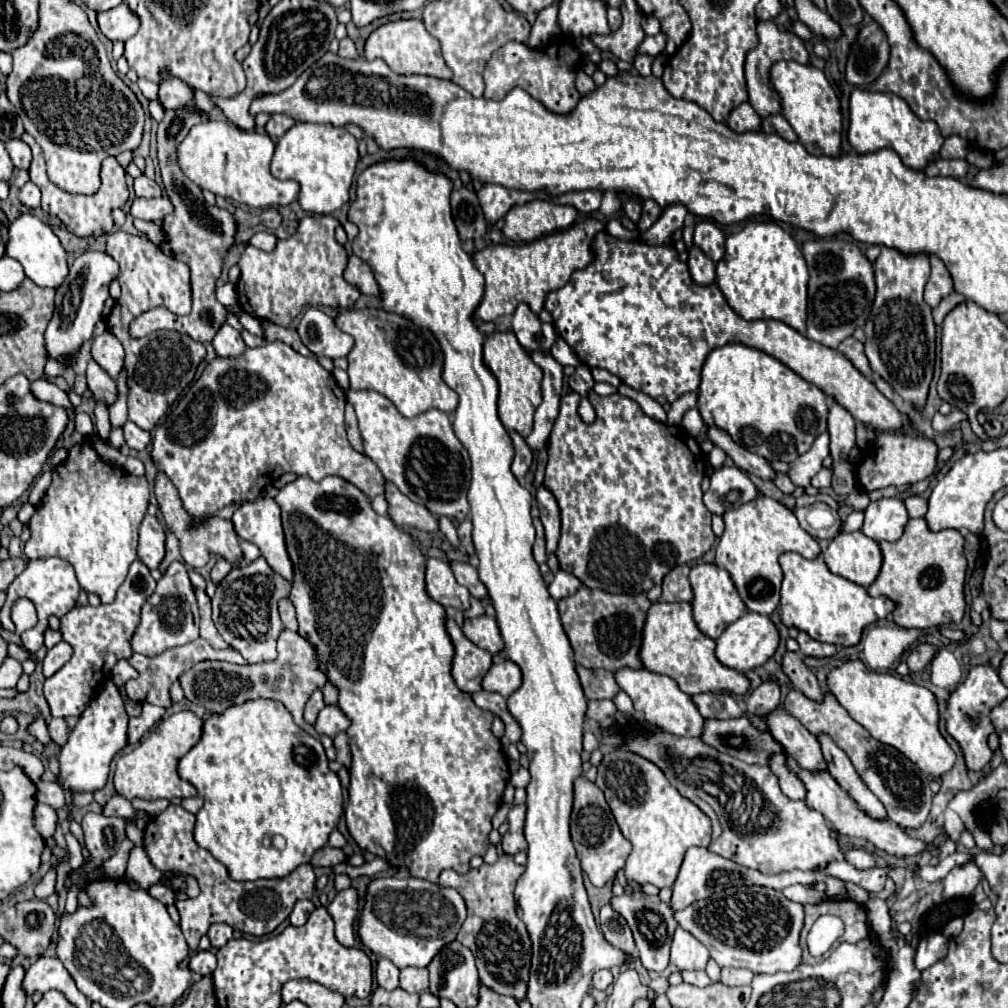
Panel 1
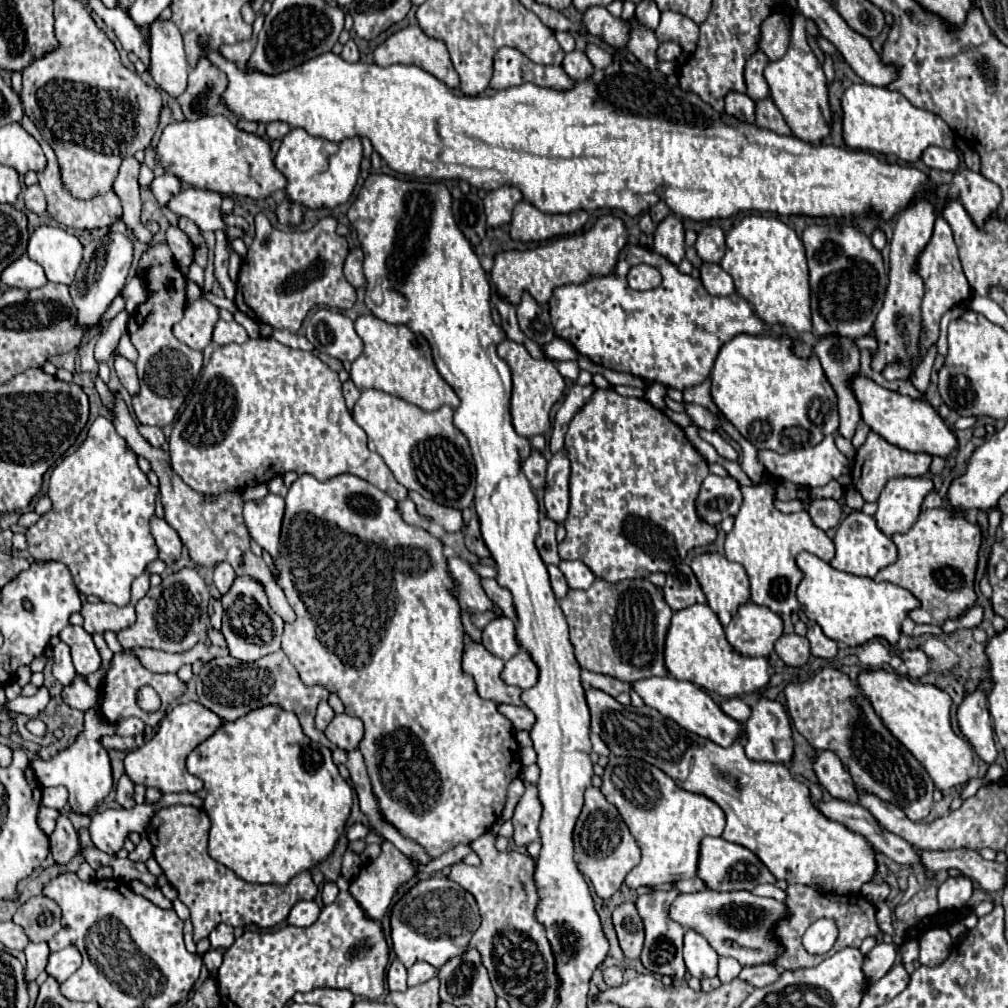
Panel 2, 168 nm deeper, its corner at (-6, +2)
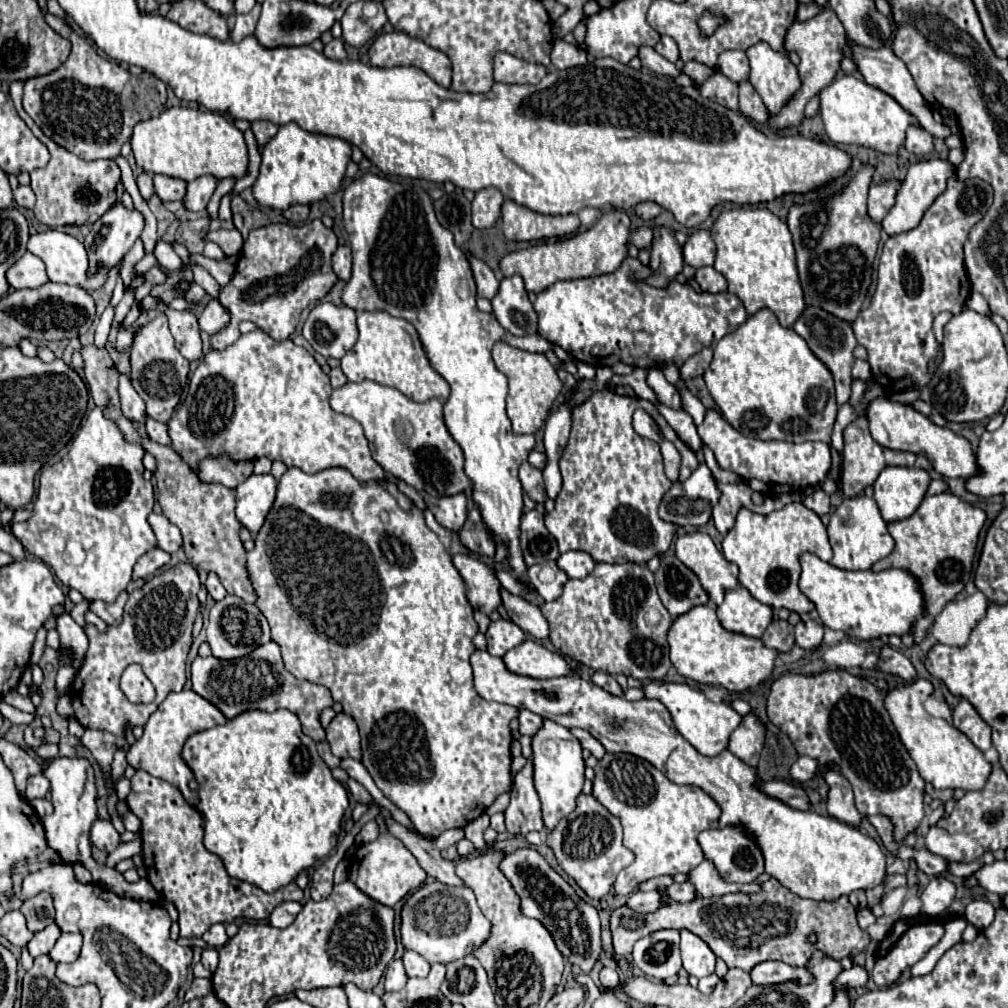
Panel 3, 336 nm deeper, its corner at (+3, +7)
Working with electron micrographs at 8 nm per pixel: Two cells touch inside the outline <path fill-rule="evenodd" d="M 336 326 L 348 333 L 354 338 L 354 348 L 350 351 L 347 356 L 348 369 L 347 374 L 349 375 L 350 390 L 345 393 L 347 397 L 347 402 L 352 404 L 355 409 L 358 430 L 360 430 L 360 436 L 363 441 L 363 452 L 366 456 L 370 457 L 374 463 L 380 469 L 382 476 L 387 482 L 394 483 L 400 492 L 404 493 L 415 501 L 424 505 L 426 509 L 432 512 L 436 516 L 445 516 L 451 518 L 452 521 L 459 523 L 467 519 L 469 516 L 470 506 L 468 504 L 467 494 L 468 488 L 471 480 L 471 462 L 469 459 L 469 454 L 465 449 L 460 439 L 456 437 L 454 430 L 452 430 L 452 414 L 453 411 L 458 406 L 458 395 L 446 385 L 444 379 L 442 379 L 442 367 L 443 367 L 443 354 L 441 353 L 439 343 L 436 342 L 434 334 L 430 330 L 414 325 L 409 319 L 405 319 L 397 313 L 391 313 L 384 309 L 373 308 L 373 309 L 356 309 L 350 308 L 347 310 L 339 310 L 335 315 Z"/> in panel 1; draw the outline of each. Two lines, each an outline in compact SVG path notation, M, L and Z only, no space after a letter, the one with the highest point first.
M381 307L339 310L335 322L341 331L354 338L354 348L347 356L349 389L374 390L385 395L403 417L416 417L431 409L452 416L458 406L458 395L442 379L444 358L430 330Z
M352 390L345 393L347 402L355 409L358 430L363 441L363 452L380 469L387 482L394 483L400 492L424 505L436 516L445 516L459 523L469 516L467 494L471 480L469 454L452 430L452 417L438 409L431 409L416 417L403 417L390 399L374 390Z

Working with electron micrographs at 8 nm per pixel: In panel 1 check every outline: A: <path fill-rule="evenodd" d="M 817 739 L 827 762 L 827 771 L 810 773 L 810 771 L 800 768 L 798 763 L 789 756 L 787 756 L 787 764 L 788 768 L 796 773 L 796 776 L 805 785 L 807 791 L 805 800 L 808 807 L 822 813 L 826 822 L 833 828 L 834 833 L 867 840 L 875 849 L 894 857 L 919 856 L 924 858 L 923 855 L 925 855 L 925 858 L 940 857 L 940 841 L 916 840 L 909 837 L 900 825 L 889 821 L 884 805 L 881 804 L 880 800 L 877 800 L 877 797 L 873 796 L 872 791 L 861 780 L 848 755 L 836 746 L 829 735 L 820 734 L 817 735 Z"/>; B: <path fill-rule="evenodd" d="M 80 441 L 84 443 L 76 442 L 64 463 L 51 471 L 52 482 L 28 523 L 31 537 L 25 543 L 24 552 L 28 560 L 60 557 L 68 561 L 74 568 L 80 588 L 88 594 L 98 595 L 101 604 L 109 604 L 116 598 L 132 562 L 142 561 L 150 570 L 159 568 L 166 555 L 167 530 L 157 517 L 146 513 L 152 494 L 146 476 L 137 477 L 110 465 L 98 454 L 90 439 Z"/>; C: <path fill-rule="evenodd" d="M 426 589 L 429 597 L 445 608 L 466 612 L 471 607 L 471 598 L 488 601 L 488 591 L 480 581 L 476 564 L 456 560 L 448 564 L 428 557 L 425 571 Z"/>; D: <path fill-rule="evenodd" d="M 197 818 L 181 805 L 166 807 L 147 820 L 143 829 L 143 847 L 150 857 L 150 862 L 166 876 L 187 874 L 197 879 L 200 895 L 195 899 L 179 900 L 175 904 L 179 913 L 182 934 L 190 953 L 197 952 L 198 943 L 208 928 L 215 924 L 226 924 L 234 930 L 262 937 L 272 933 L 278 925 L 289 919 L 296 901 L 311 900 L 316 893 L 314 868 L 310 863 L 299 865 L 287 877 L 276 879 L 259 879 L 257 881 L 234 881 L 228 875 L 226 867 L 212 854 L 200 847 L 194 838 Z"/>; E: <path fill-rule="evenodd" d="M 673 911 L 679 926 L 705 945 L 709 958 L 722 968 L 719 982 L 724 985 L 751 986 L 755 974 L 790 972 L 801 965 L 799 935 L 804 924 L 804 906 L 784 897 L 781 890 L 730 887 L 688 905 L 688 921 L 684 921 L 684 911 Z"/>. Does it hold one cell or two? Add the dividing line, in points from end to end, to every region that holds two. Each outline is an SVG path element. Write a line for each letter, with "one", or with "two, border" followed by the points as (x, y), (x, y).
A: two, border (826, 771), (861, 810), (872, 818), (887, 819)
B: two, border (147, 514), (141, 520), (138, 528), (136, 552), (139, 559)
C: two, border (451, 564), (453, 575), (469, 592), (471, 597)
D: one
E: two, border (722, 968), (724, 966), (743, 967), (755, 973)

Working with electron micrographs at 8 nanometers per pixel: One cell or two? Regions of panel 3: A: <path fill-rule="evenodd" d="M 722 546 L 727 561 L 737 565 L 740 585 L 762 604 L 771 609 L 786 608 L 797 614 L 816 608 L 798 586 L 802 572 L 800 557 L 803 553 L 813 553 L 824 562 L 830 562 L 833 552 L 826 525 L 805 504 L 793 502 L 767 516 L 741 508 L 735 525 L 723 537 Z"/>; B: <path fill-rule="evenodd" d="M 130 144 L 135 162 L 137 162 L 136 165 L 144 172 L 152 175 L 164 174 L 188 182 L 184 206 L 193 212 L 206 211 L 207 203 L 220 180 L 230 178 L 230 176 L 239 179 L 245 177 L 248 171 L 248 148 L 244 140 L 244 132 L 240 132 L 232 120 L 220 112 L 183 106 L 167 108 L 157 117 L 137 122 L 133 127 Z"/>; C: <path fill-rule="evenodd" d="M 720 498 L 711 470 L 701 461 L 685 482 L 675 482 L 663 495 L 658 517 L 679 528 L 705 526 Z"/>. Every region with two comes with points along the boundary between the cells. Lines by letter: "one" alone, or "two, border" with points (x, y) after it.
A: one
B: two, border (219, 180), (212, 174), (206, 174), (200, 175), (188, 182)
C: one

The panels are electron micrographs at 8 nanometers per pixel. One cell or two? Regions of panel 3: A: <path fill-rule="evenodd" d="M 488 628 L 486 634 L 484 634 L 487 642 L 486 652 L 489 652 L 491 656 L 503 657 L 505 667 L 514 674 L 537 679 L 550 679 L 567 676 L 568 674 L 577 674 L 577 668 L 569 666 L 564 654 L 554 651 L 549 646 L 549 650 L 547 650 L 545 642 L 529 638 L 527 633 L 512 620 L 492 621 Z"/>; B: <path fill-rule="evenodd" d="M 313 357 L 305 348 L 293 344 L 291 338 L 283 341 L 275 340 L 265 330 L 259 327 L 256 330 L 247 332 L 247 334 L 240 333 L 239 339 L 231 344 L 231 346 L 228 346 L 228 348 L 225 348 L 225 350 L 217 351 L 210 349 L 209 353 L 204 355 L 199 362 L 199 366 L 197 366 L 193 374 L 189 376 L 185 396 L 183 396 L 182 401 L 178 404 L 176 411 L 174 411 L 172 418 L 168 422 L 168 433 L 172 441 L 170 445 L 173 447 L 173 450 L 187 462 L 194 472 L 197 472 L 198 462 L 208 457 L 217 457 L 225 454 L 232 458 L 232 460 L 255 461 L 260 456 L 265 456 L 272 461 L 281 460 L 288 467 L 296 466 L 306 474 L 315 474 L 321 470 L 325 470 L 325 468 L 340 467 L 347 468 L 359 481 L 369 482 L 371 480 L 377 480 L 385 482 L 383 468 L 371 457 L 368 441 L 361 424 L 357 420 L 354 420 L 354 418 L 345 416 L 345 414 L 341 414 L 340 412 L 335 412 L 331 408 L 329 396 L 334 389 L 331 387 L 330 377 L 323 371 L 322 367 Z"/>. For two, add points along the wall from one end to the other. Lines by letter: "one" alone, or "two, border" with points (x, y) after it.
A: two, border (527, 636), (519, 645), (512, 647), (501, 656)
B: one

